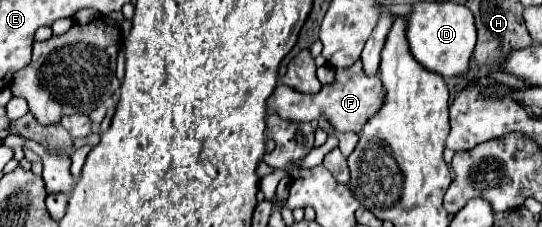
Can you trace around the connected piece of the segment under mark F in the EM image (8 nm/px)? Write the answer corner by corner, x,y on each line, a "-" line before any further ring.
361,61
351,65
349,69
337,69
335,71
335,83
323,85
323,89
317,95
305,95
295,89
289,89
287,85
279,85
275,93
269,99
269,107
277,109
277,115
297,121
297,123
311,123
319,117
327,117
337,131
355,131
359,133
367,119
381,107
383,103
383,85
379,75
367,77
363,73

